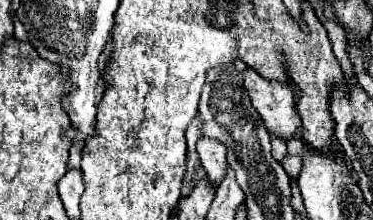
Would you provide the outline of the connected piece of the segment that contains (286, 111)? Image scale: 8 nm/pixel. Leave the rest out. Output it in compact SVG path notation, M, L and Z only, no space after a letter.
M247 67L243 71L243 79L251 103L263 117L267 129L283 139L293 137L301 127L301 117L295 109L293 91L289 89L289 85L283 81L269 81L261 77L253 67Z

